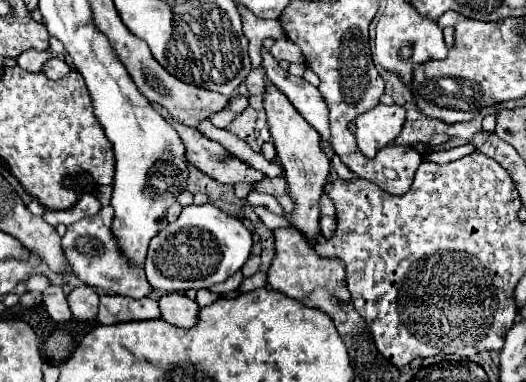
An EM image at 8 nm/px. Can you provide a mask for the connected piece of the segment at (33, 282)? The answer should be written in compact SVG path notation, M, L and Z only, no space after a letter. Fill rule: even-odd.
M30 276L28 280L26 280L26 290L30 292L34 292L34 290L38 290L38 292L44 292L46 288L48 288L50 284L48 284L48 280L44 278L44 276Z

